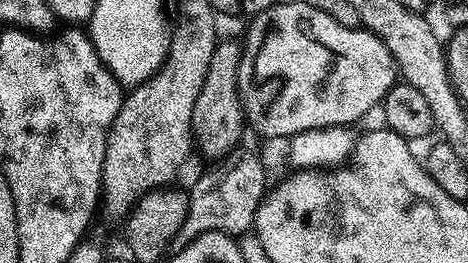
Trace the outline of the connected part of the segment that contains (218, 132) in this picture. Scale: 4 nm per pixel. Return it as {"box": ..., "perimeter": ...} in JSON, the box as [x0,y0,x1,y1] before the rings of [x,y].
{"box":[192,38,244,157],"perimeter":[[[223,38],[212,53],[212,62],[208,64],[208,77],[204,77],[204,89],[200,89],[200,97],[196,97],[196,105],[192,109],[192,133],[196,143],[203,147],[210,155],[225,157],[239,146],[244,128],[244,112],[242,98],[238,92],[238,74],[242,60],[242,43],[239,40]]]}

